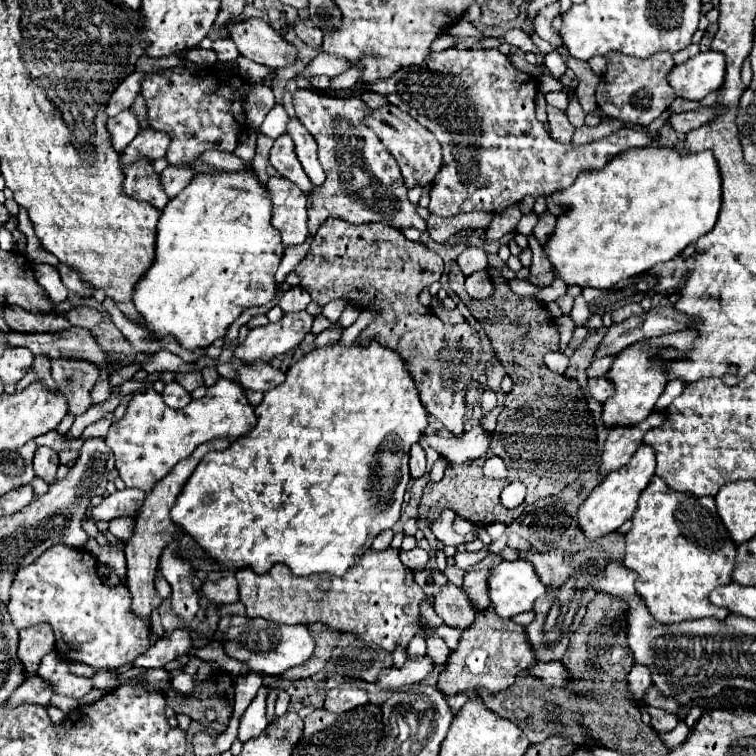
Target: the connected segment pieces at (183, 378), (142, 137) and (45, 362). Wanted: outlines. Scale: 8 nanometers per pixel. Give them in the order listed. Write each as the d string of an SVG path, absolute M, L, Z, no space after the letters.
M178 372L178 374L176 374L176 382L178 382L180 386L184 386L188 392L192 392L192 390L196 390L198 386L204 384L200 372L188 372L188 374Z
M144 128L138 132L138 136L124 148L122 154L122 168L126 164L132 164L136 158L148 158L148 160L158 160L166 156L170 144L170 136L166 132L154 130L154 128Z
M36 356L32 368L30 368L30 370L26 372L26 376L16 384L16 390L26 388L26 384L30 384L30 382L34 382L34 380L46 380L46 384L50 384L50 386L54 388L56 382L54 382L54 378L52 378L52 374L50 374L50 364L52 364L52 360L50 360L48 356Z

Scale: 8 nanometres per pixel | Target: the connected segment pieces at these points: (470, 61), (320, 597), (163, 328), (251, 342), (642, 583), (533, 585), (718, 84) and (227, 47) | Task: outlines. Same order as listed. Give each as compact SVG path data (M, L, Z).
M498 48L430 52L422 64L402 68L390 80L378 80L370 88L414 116L442 144L444 164L434 178L428 206L436 216L480 210L498 214L526 196L538 198L564 190L574 184L578 172L602 168L612 156L650 144L642 132L630 128L582 146L554 140L534 114L536 78L516 70Z
M370 548L342 578L329 574L294 576L286 564L274 564L266 574L256 574L252 568L238 568L234 576L238 580L240 602L246 606L250 618L262 616L284 624L324 622L388 648L388 652L396 644L406 646L416 634L426 634L420 626L418 610L426 594L414 582L412 570L400 562L396 548Z
M250 166L246 170L238 170L238 172L208 172L208 174L196 174L190 184L176 196L172 198L166 208L160 214L160 222L158 222L158 240L156 240L156 260L150 266L150 270L144 274L144 278L138 282L136 290L134 290L134 304L138 308L138 312L142 314L142 324L152 330L156 336L174 336L184 348L194 350L198 346L210 346L216 338L224 336L228 326L242 314L244 308L250 306L264 306L274 298L276 292L276 280L274 274L278 270L282 252L284 252L284 244L280 240L278 230L270 224L272 218L272 200L270 200L270 192L268 188L260 182L256 170Z
M306 310L284 314L282 320L278 322L252 328L244 344L236 348L234 356L244 362L254 362L254 360L268 362L270 358L300 346L306 334L310 334L312 322L314 316L310 316Z
M654 476L648 488L640 494L638 510L632 518L632 530L626 534L626 568L636 572L636 592L646 602L650 614L662 624L678 624L684 620L716 618L724 620L730 610L714 606L708 596L714 588L732 582L732 572L736 566L736 550L738 546L730 538L726 526L722 524L714 498L698 498L690 492L676 492L666 486L660 476Z
M528 560L500 562L490 576L490 600L502 618L532 610L536 598L546 594L534 566Z
M700 52L688 62L672 68L668 82L676 96L686 100L702 100L710 92L722 88L726 78L726 60L722 52Z
M219 39L213 43L213 50L219 61L234 61L240 53L231 39Z

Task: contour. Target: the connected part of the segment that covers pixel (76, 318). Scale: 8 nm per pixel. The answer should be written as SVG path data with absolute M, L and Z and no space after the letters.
M72 308L68 312L62 312L64 318L72 324L72 326L82 326L86 330L98 326L102 322L102 314L98 310L92 310L92 308Z

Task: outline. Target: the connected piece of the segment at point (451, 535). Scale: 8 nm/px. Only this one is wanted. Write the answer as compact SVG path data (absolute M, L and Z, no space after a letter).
M451 509L446 510L450 511L442 512L438 520L431 526L432 532L437 539L439 539L444 545L450 546L458 546L478 539L480 531L480 528L478 527L466 536L458 535L452 527L456 514Z

